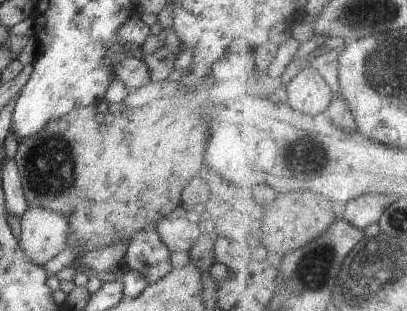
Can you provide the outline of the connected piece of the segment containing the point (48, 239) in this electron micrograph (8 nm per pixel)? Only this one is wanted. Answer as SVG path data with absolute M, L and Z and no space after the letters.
M28 208L21 215L18 243L24 255L40 267L67 248L66 215L44 208Z

